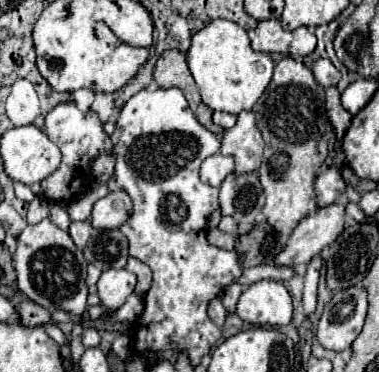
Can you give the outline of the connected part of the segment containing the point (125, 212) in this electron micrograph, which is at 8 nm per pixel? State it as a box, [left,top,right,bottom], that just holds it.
[91,188,131,230]

